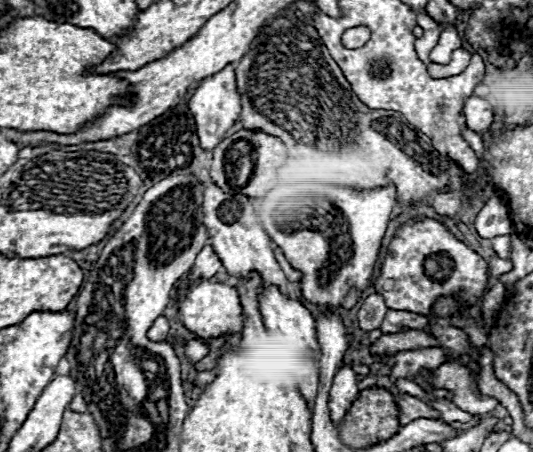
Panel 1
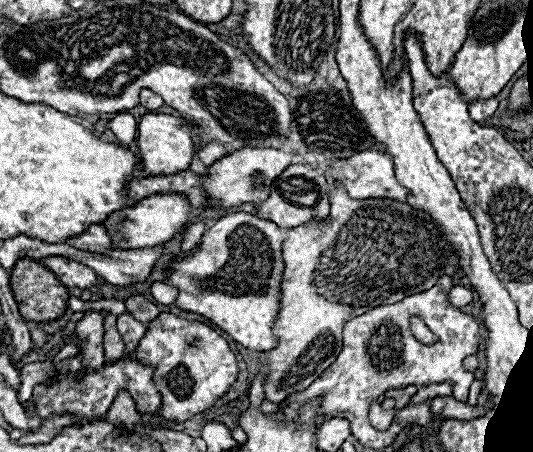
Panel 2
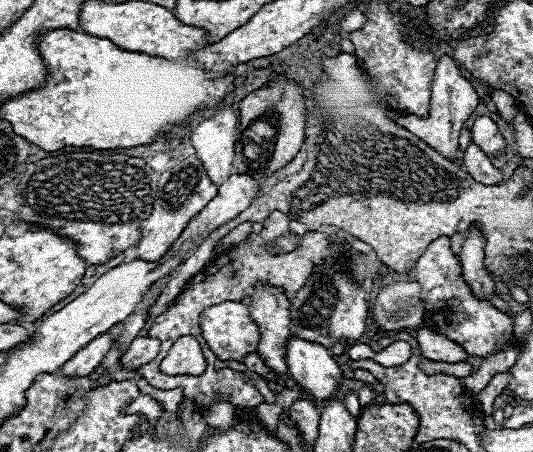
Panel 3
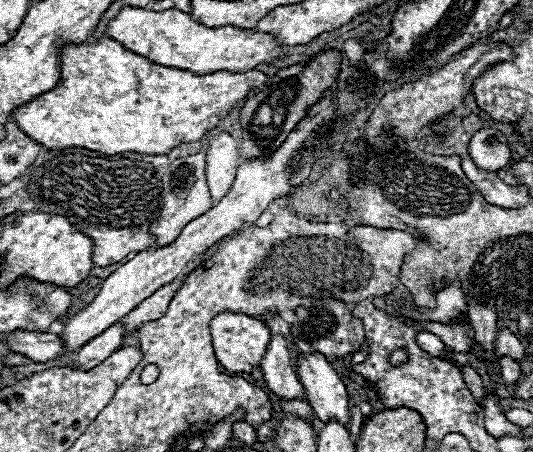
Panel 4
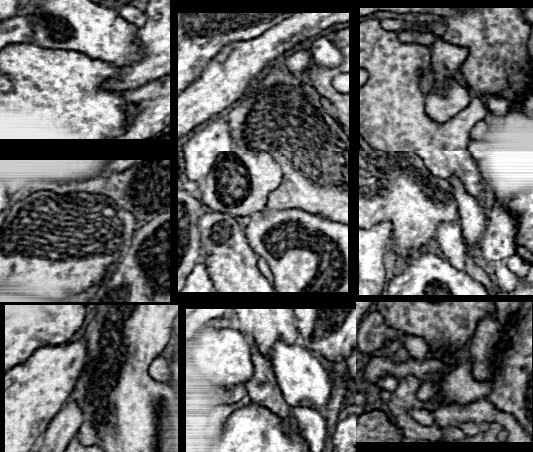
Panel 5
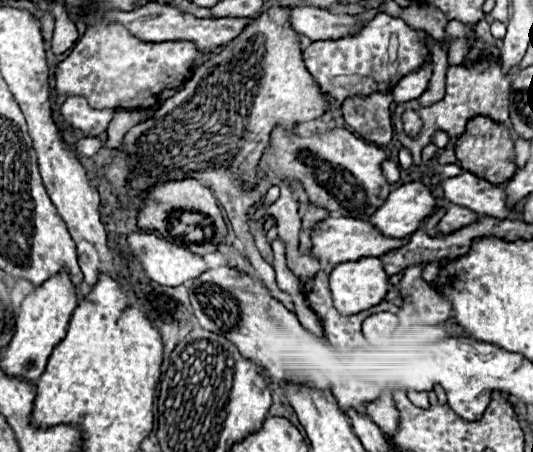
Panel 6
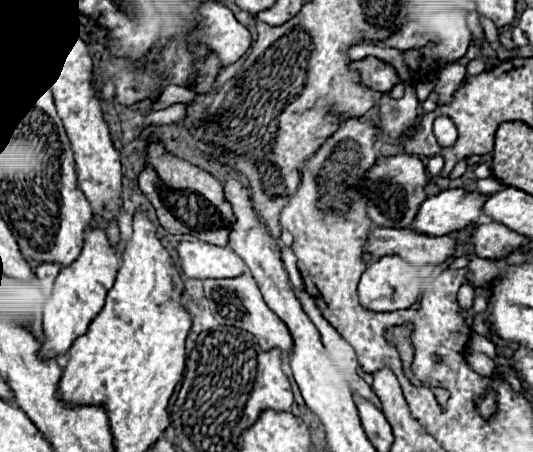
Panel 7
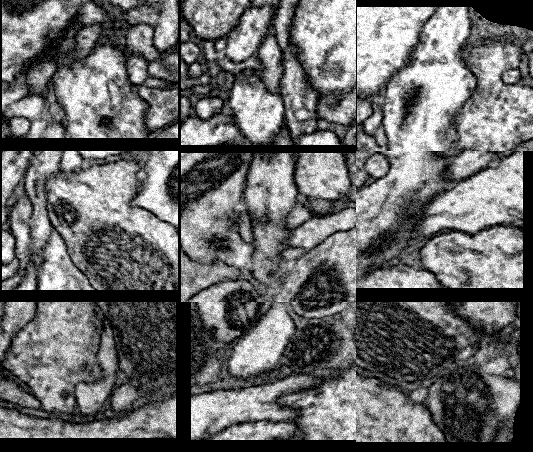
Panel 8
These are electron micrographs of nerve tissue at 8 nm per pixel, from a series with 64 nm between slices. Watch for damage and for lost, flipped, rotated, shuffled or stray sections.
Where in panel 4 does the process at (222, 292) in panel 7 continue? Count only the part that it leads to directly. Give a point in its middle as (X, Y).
(186, 196)

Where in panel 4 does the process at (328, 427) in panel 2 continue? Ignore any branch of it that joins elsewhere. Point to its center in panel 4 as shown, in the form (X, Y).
(489, 150)

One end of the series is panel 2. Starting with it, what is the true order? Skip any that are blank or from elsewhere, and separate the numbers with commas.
2, 1, 5, 8, 6, 3, 7, 4

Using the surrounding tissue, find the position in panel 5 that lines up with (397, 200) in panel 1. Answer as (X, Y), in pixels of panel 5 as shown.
(398, 224)

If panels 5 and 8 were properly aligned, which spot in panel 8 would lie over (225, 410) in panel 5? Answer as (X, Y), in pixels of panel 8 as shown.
(342, 119)

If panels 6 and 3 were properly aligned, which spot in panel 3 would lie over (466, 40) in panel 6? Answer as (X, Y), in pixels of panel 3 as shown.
(485, 389)

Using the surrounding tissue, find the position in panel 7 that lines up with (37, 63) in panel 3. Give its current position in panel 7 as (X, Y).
(81, 418)

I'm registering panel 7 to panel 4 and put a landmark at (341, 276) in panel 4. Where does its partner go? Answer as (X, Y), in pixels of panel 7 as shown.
(354, 168)

